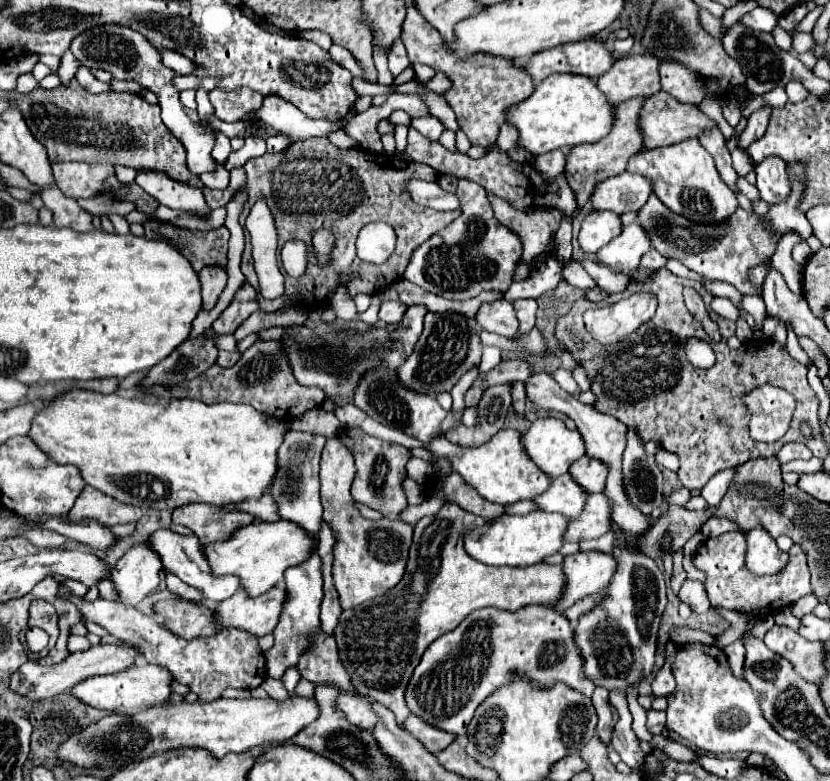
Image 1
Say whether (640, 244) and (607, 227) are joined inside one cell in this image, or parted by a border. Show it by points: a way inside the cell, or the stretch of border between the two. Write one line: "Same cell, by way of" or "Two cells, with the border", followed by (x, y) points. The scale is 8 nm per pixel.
Two cells, with the border (596, 256), (597, 253), (604, 246), (606, 246), (607, 243), (610, 243), (614, 238), (617, 238), (622, 233), (623, 226)

